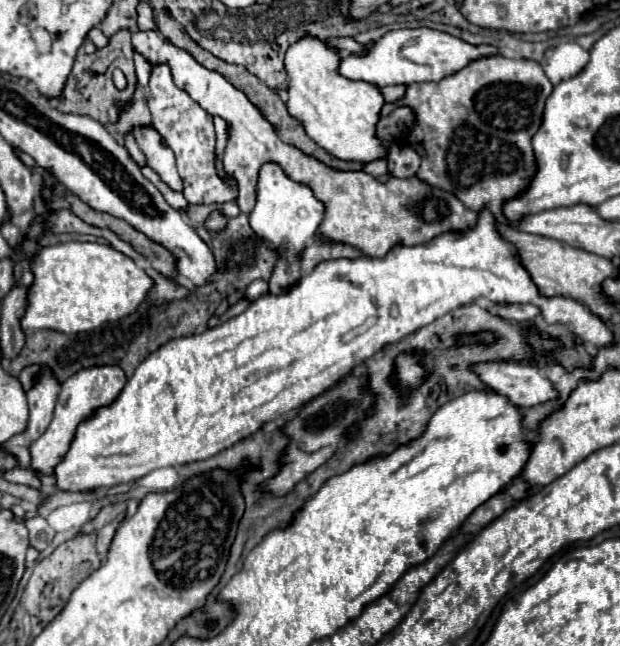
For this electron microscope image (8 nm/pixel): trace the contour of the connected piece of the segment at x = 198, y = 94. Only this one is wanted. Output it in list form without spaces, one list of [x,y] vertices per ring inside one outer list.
[[[137,32],[133,34],[133,46],[141,52],[151,64],[167,62],[171,66],[175,84],[189,92],[189,96],[199,102],[209,114],[221,116],[231,124],[231,134],[227,140],[223,164],[225,172],[237,180],[237,204],[243,214],[249,214],[255,206],[255,186],[257,172],[265,162],[277,162],[295,182],[305,182],[315,196],[325,204],[325,218],[319,226],[321,238],[331,238],[335,242],[345,242],[357,246],[363,254],[371,258],[383,258],[395,244],[415,246],[425,244],[431,238],[449,232],[465,230],[475,224],[477,212],[465,208],[457,196],[441,188],[433,188],[419,180],[411,178],[389,178],[387,182],[377,180],[375,176],[359,170],[333,170],[321,160],[303,154],[299,148],[289,146],[279,140],[273,126],[263,118],[263,114],[247,100],[247,96],[229,84],[221,74],[203,68],[189,52],[175,48],[159,32]]]

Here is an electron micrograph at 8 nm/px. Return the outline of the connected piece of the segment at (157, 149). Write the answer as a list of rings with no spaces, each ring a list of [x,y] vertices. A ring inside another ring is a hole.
[[[137,126],[133,128],[133,136],[137,146],[147,158],[147,164],[159,174],[159,178],[175,192],[183,192],[183,180],[175,168],[175,154],[169,146],[163,144],[161,134],[151,126]]]

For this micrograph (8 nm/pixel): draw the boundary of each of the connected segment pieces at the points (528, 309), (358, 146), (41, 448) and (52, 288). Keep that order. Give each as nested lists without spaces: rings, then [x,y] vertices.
[[[493,304],[487,312],[495,314],[495,316],[501,316],[505,320],[523,322],[523,320],[529,320],[529,318],[537,316],[539,308],[533,306],[533,304]]]
[[[301,38],[289,46],[285,54],[285,68],[291,76],[287,108],[291,116],[301,120],[307,136],[341,160],[371,162],[385,154],[381,140],[375,136],[375,124],[381,118],[383,96],[371,84],[359,84],[337,74],[341,56],[329,50],[317,38]]]
[[[119,366],[83,368],[81,372],[73,374],[69,380],[65,380],[63,382],[63,390],[61,390],[59,400],[57,400],[53,422],[49,424],[45,434],[37,442],[33,442],[33,446],[31,446],[33,468],[43,472],[43,474],[53,474],[55,464],[61,462],[61,458],[69,450],[69,444],[71,444],[71,440],[75,436],[75,428],[79,426],[79,422],[89,418],[99,406],[111,404],[117,398],[117,394],[121,392],[121,388],[125,386],[125,380],[127,380],[125,372]]]
[[[65,242],[55,246],[39,246],[29,258],[35,276],[29,286],[27,308],[21,316],[23,330],[57,330],[65,334],[87,332],[105,322],[115,322],[145,300],[153,280],[135,262],[107,244]]]

